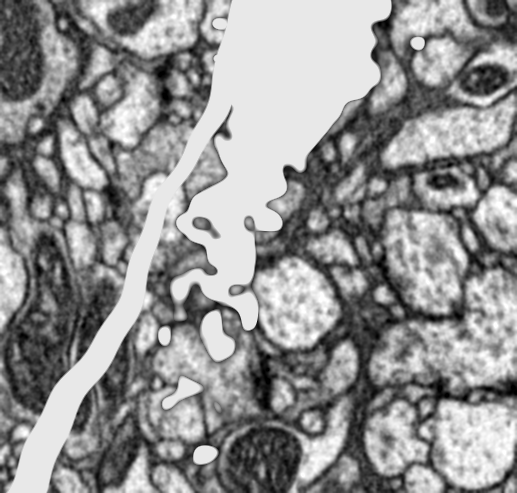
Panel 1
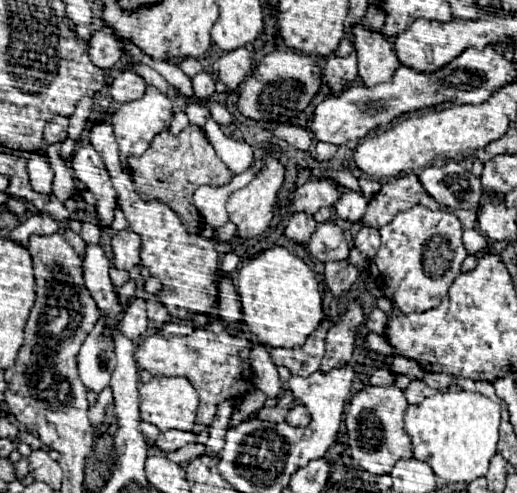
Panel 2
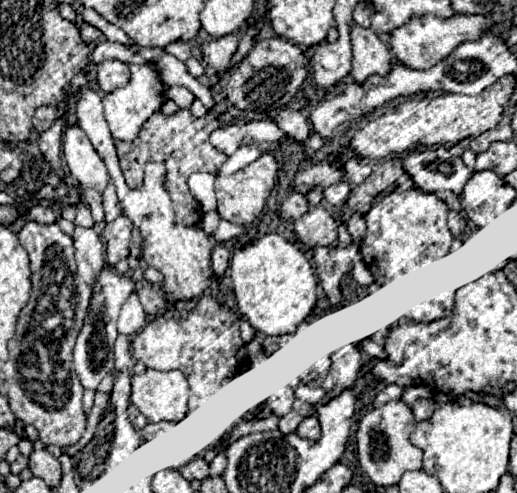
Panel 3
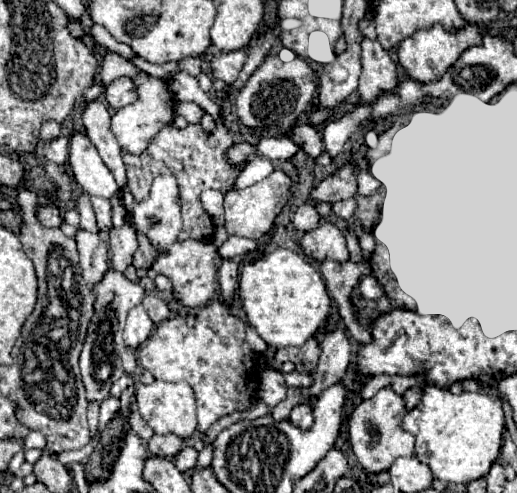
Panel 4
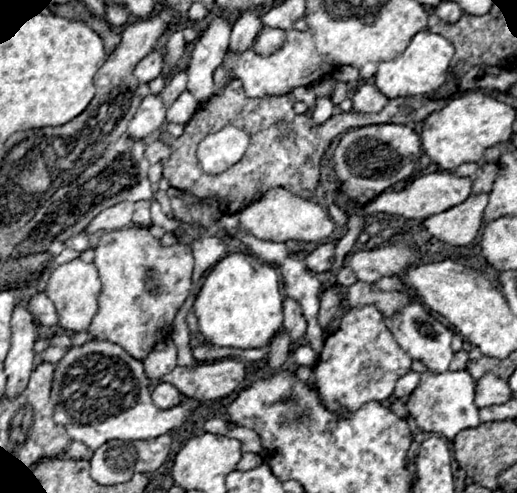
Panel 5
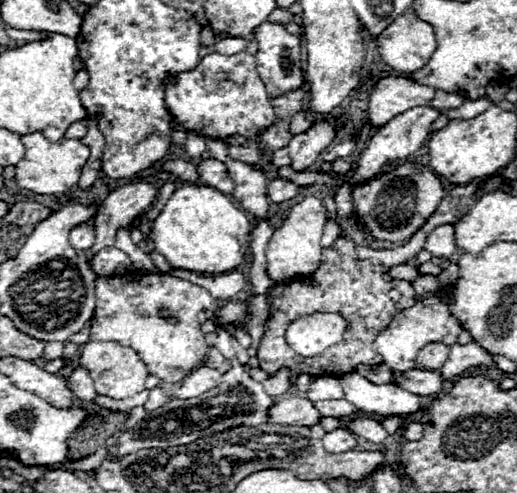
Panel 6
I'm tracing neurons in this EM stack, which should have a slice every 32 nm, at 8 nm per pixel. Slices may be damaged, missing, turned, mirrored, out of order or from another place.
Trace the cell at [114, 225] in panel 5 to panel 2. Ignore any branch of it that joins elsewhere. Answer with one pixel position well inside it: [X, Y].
[135, 323]

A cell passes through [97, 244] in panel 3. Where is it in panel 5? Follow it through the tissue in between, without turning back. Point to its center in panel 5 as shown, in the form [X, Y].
[153, 114]

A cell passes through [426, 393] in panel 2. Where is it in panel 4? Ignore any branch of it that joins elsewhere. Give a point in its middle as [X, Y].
[414, 395]

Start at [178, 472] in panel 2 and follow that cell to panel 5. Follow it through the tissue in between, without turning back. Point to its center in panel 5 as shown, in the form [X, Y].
[18, 365]

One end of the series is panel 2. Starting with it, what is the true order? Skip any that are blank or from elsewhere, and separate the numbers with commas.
2, 3, 4, 1, 6, 5

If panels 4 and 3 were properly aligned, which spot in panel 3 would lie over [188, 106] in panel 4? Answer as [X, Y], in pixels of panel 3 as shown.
[178, 91]

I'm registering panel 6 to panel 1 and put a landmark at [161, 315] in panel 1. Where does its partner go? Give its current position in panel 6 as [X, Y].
[217, 364]

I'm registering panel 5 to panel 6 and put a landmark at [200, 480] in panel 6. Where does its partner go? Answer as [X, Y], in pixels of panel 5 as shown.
[35, 159]

